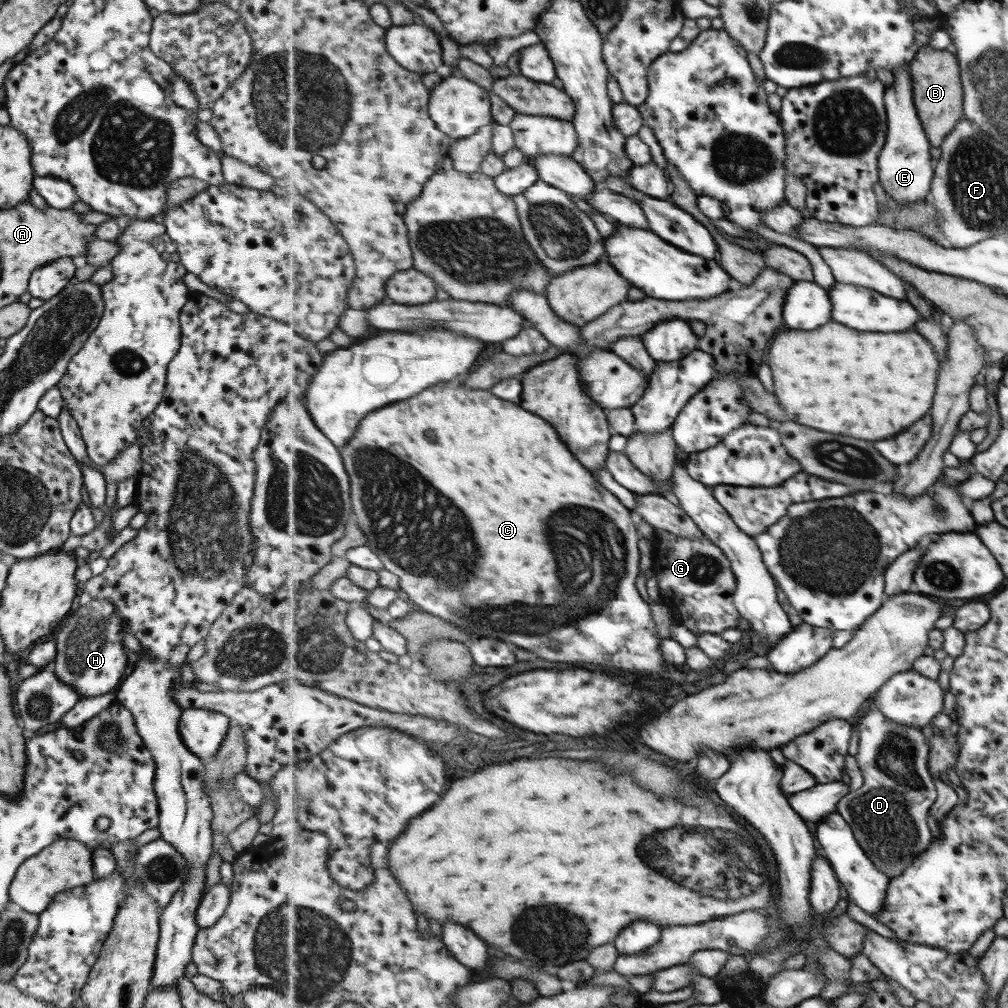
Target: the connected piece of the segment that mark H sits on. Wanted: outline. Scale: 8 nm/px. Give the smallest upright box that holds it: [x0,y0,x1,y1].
[51,600,127,697]

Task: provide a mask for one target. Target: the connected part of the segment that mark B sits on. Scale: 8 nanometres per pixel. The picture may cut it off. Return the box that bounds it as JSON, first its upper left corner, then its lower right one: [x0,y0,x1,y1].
[910,45,963,148]

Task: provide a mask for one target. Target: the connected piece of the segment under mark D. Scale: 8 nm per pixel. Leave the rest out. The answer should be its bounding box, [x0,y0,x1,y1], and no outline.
[837,706,938,879]

